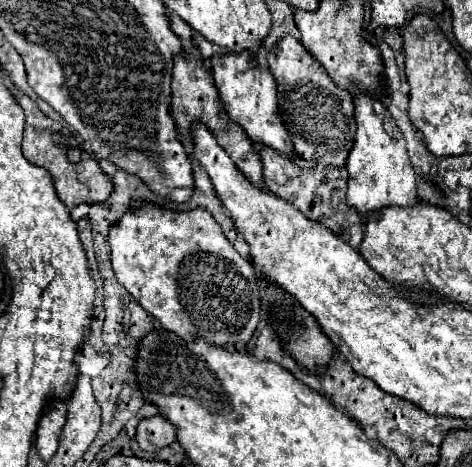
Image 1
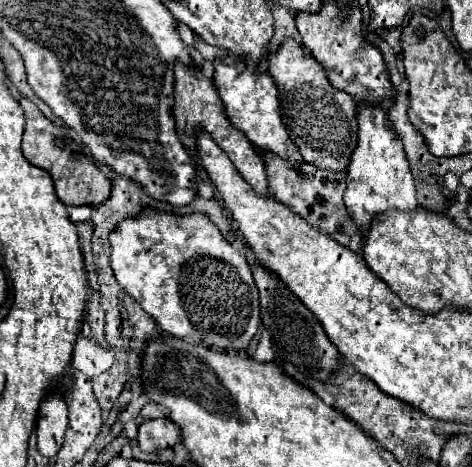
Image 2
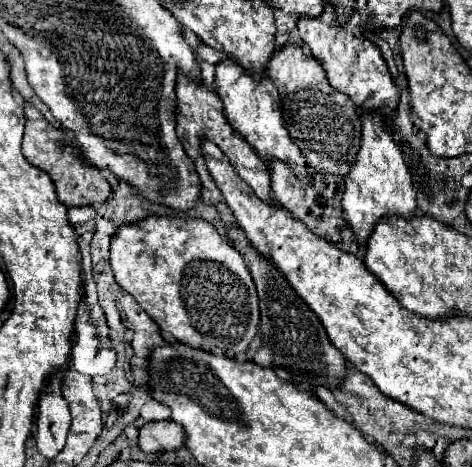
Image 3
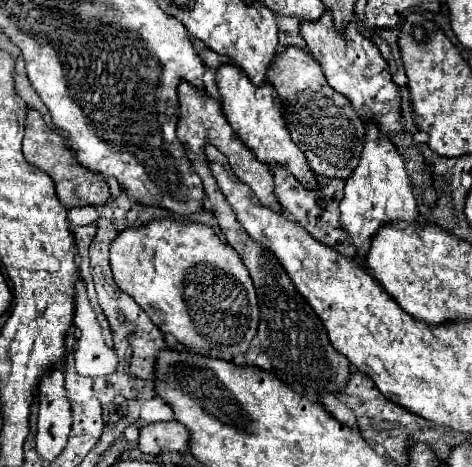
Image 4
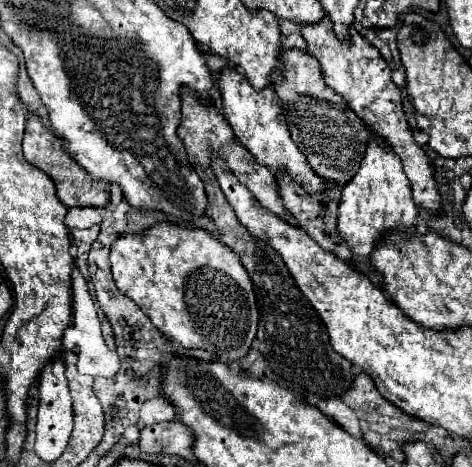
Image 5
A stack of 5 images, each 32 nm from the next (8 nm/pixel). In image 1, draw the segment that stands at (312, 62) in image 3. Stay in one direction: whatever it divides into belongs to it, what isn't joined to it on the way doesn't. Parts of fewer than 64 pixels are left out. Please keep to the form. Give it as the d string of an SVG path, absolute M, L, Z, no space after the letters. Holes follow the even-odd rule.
M282 36L274 50L268 52L268 66L278 84L280 116L294 150L310 162L344 166L356 132L352 94L336 86L324 66L306 52L300 40L292 36Z

